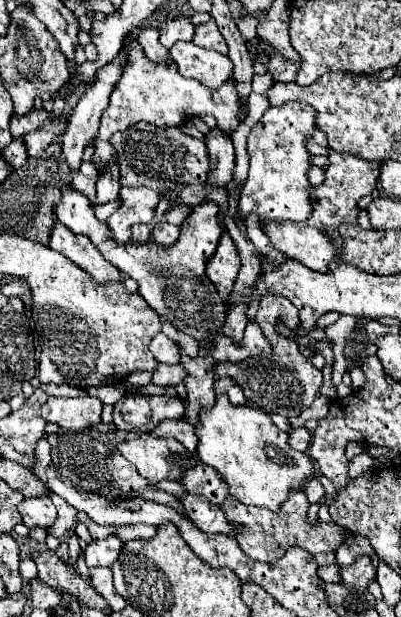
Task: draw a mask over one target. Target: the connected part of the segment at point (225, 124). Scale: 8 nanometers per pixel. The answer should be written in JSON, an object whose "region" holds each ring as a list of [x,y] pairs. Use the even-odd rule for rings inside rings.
{"region":[[[135,44],[129,52],[128,71],[122,71],[122,79],[118,87],[110,95],[110,105],[104,109],[102,119],[100,119],[100,129],[96,135],[96,145],[94,151],[96,155],[106,163],[106,171],[96,183],[96,201],[94,205],[102,205],[108,201],[114,201],[120,197],[122,185],[118,183],[118,167],[112,163],[114,151],[110,145],[110,137],[116,131],[124,131],[126,127],[132,127],[140,121],[152,123],[156,127],[176,127],[182,119],[192,117],[192,115],[212,115],[218,121],[218,127],[226,133],[232,133],[238,127],[238,91],[234,87],[234,79],[224,83],[220,89],[206,89],[200,85],[196,79],[186,79],[177,71],[175,63],[156,63],[144,54],[139,44]]]}

